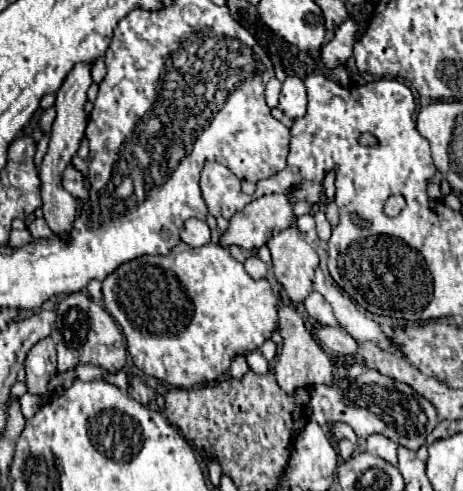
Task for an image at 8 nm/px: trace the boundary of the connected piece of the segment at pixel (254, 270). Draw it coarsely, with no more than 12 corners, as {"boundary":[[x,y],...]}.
{"boundary":[[248,257],[246,265],[248,275],[262,279],[268,273],[258,257]]}

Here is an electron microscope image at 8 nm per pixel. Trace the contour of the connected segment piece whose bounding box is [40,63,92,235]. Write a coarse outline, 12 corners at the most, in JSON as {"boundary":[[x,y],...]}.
{"boundary":[[76,65],[56,93],[56,119],[40,165],[42,211],[66,235],[76,199],[62,173],[88,115],[90,67]]}

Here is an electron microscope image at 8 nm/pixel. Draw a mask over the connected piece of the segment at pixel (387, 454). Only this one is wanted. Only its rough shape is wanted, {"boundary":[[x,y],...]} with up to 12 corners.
{"boundary":[[382,435],[368,437],[368,451],[398,465],[398,443]]}

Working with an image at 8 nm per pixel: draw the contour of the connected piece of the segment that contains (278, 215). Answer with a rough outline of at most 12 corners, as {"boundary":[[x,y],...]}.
{"boundary":[[280,193],[248,203],[222,233],[224,247],[256,251],[294,223]]}

